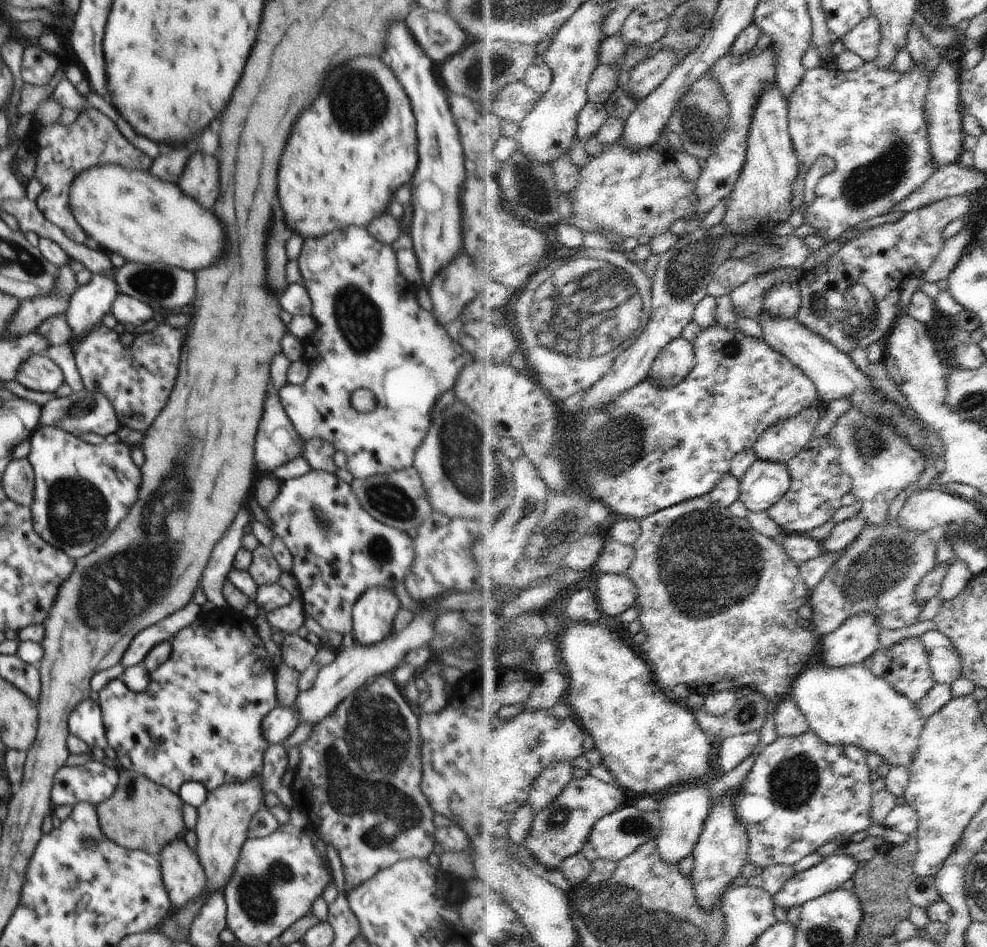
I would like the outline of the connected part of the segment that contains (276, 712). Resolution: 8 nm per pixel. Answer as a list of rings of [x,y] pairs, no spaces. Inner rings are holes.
[[[276,706],[263,718],[262,734],[270,745],[283,744],[299,724],[294,706]]]

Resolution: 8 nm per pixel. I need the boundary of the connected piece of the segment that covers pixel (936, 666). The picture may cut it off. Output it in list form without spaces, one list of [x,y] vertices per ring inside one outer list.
[[[931,630],[920,636],[930,658],[930,668],[936,683],[952,683],[961,676],[961,661],[949,638]]]

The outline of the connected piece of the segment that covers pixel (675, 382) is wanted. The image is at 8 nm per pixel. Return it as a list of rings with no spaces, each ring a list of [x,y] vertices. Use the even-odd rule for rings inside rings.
[[[684,336],[673,340],[654,363],[649,380],[662,388],[680,386],[698,366],[695,346]]]

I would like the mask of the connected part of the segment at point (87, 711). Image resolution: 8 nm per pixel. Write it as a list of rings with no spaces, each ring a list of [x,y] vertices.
[[[92,699],[82,700],[68,715],[67,724],[69,731],[80,740],[84,740],[90,749],[97,746],[104,750],[108,747],[106,728],[98,702]]]

